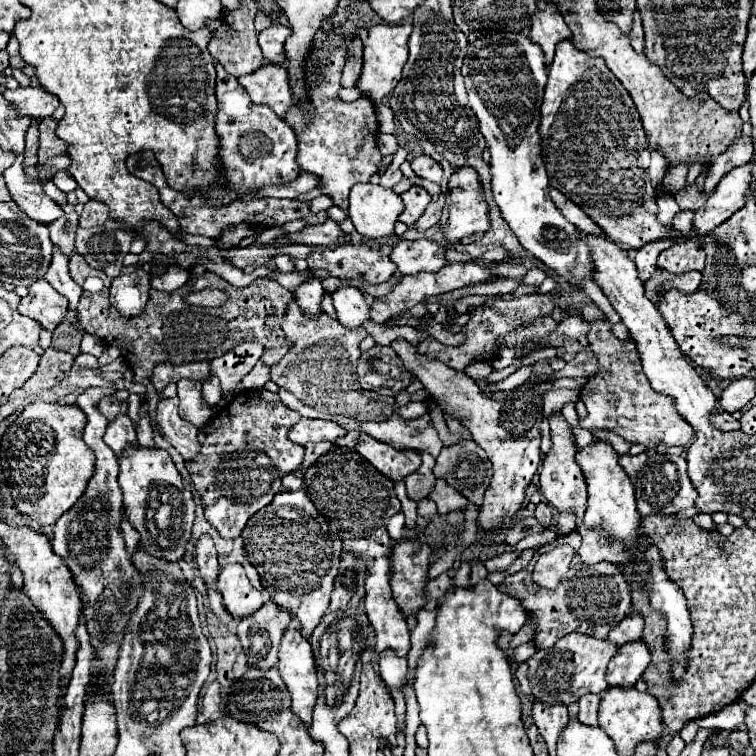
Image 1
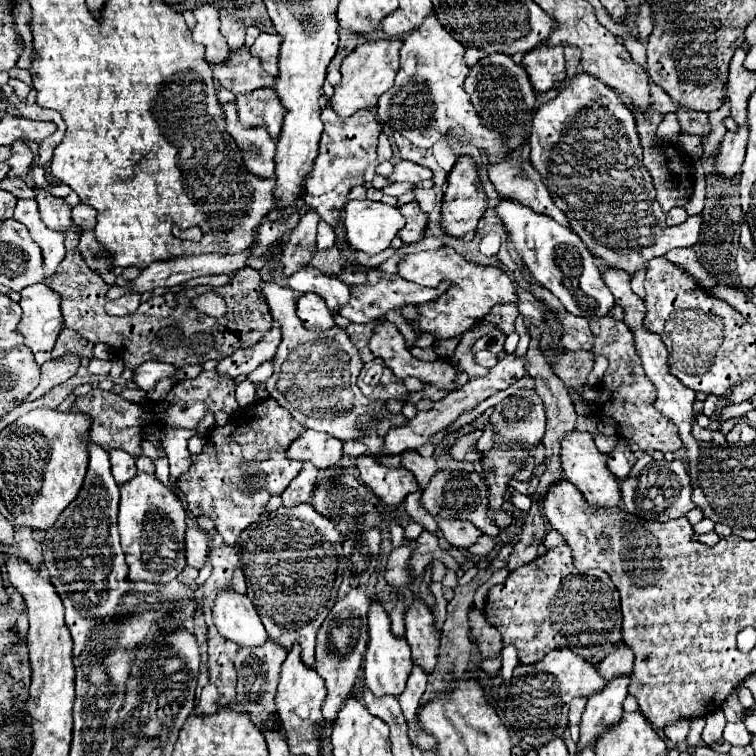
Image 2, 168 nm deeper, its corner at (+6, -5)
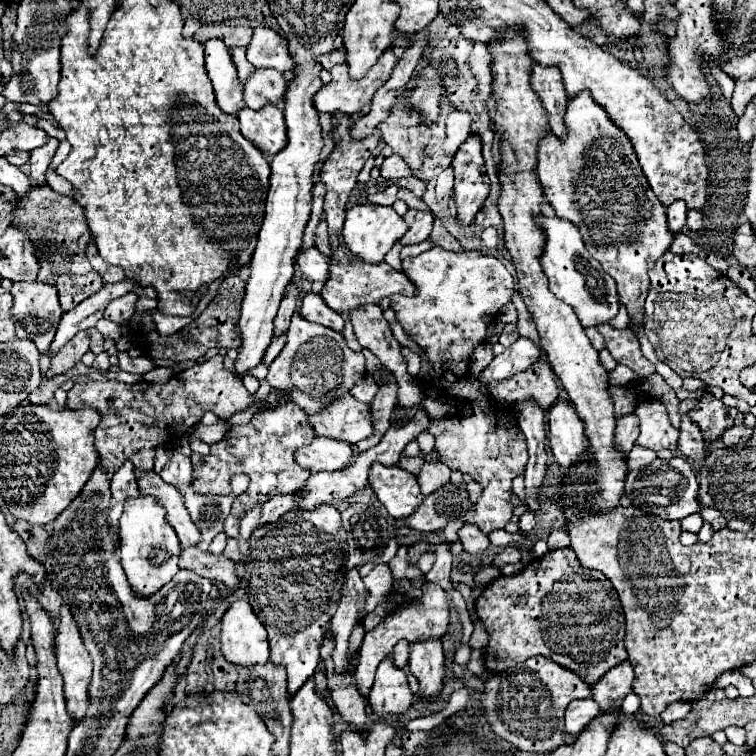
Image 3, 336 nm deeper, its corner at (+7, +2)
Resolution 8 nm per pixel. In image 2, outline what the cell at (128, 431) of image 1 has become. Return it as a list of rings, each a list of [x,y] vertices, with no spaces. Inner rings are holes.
[[[115,450],[115,452],[109,452],[111,456],[111,468],[113,468],[113,478],[115,482],[121,486],[125,482],[129,482],[135,474],[137,474],[137,468],[135,468],[135,460],[133,456],[129,456],[125,450]]]

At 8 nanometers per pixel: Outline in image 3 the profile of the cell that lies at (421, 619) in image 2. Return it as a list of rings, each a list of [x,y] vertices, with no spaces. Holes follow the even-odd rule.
[[[426,639],[410,643],[410,673],[420,683],[422,697],[436,697],[444,683],[444,649],[442,639]]]

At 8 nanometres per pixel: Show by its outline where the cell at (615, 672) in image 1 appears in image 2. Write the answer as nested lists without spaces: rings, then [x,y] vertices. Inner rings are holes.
[[[623,676],[611,680],[603,688],[603,692],[597,692],[589,698],[581,718],[581,738],[577,744],[577,752],[581,752],[587,746],[593,746],[605,730],[619,724],[623,716],[623,700],[627,696],[627,686],[629,676]]]

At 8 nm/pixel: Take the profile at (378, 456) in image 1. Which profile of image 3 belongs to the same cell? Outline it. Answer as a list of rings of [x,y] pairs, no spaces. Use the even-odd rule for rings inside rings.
[[[380,463],[372,465],[368,481],[380,503],[396,519],[408,517],[416,509],[416,505],[420,505],[424,499],[416,477],[396,465],[394,467],[384,467]]]

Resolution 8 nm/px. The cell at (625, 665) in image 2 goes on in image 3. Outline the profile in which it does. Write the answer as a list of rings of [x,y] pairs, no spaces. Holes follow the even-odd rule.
[[[622,661],[620,665],[608,669],[608,673],[604,673],[604,677],[600,677],[600,681],[596,681],[594,689],[592,689],[592,697],[594,701],[600,705],[600,709],[608,709],[608,707],[620,707],[622,705],[622,697],[626,697],[632,691],[632,679],[634,679],[634,669],[628,661]]]

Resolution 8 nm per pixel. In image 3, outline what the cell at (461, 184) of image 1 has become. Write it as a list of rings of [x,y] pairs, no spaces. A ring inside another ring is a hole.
[[[470,135],[458,149],[452,159],[454,167],[454,203],[456,203],[456,219],[460,225],[470,225],[484,205],[490,181],[484,177],[484,159],[482,159],[482,143],[480,137]]]

